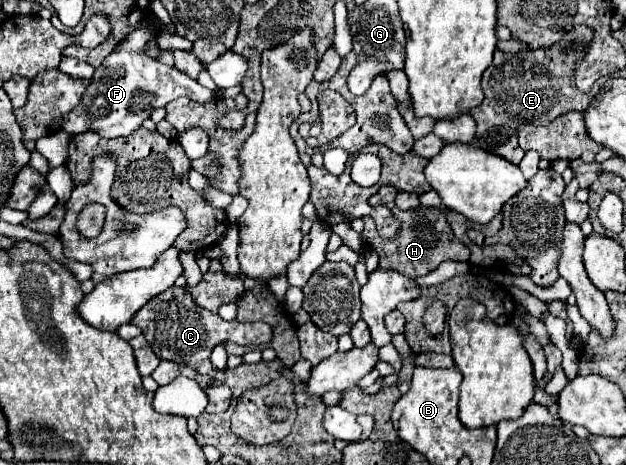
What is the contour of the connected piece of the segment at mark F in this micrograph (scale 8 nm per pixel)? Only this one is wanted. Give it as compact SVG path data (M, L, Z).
M153 17L151 25L153 29L147 29L147 27L135 29L131 37L127 37L127 41L123 41L123 45L115 49L115 53L111 53L111 57L107 57L107 61L103 61L103 65L95 69L95 75L91 85L87 87L87 93L83 93L79 105L65 117L65 121L59 121L59 131L65 131L69 137L75 137L85 131L95 131L101 137L113 139L113 137L133 133L135 129L141 127L145 119L151 117L153 109L165 107L169 101L181 95L191 97L193 101L199 101L199 103L211 101L215 97L211 89L201 87L195 79L187 77L179 69L167 67L143 53L145 43L153 35L153 31L161 27L161 21Z

